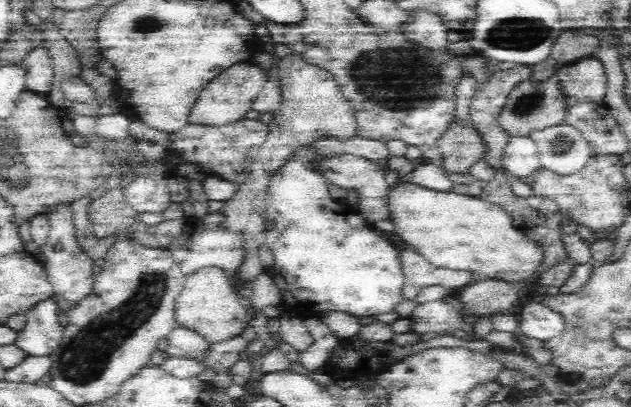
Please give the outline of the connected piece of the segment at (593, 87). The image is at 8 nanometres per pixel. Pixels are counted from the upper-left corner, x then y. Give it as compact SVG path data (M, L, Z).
M594 56L564 66L555 78L564 102L569 105L586 101L603 103L607 75L603 63Z

